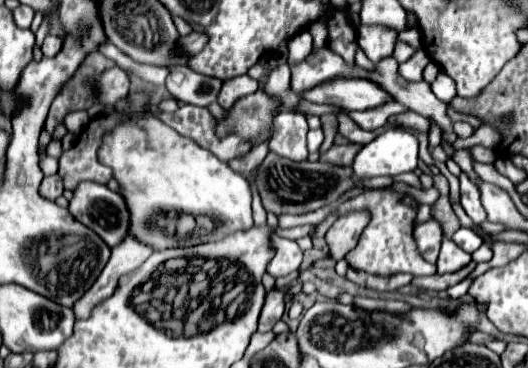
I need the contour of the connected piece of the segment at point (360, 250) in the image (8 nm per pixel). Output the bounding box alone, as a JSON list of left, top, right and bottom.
[315,191,437,277]

